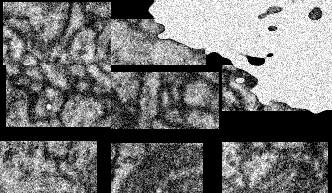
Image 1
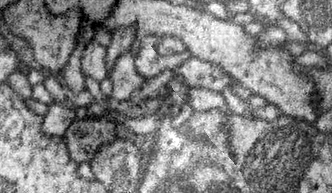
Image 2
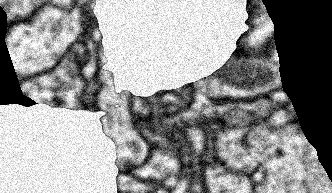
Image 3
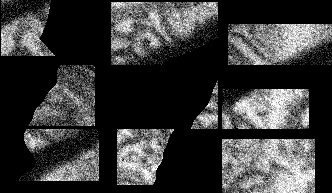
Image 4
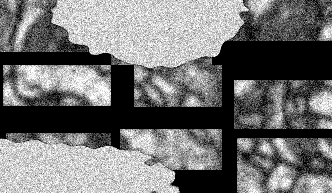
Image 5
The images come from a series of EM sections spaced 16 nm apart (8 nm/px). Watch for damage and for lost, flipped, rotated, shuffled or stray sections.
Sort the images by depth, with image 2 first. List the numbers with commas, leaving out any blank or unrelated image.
2, 3, 5, 1, 4

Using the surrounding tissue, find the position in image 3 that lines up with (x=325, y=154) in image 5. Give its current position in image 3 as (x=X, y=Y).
(x=185, y=186)

